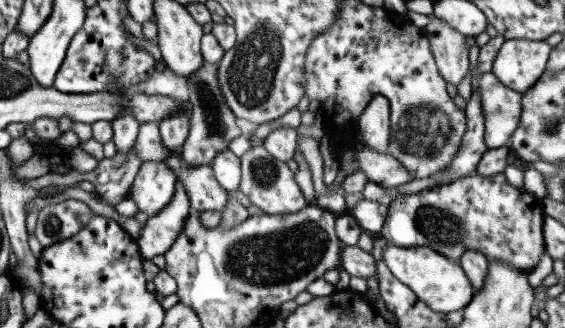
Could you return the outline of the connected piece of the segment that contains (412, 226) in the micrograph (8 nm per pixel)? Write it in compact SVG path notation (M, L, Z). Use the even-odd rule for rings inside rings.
M503 172L487 177L457 177L443 185L405 194L395 198L386 211L380 231L386 242L404 248L427 246L457 264L461 252L473 248L488 262L499 260L517 270L530 271L544 249L541 199L511 186Z

